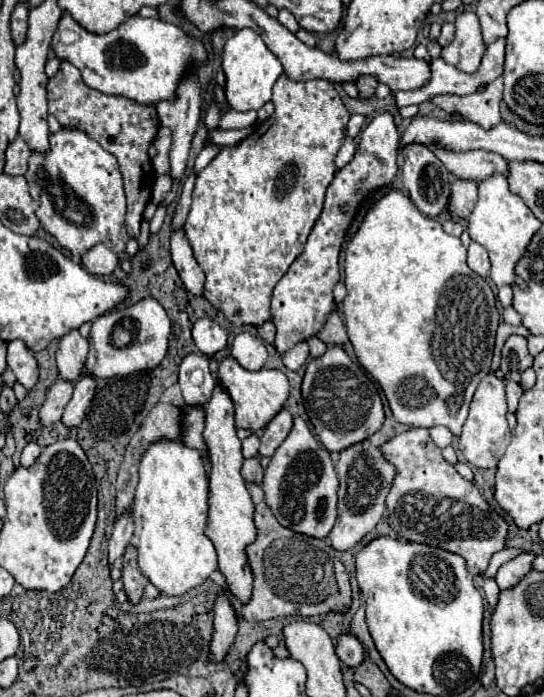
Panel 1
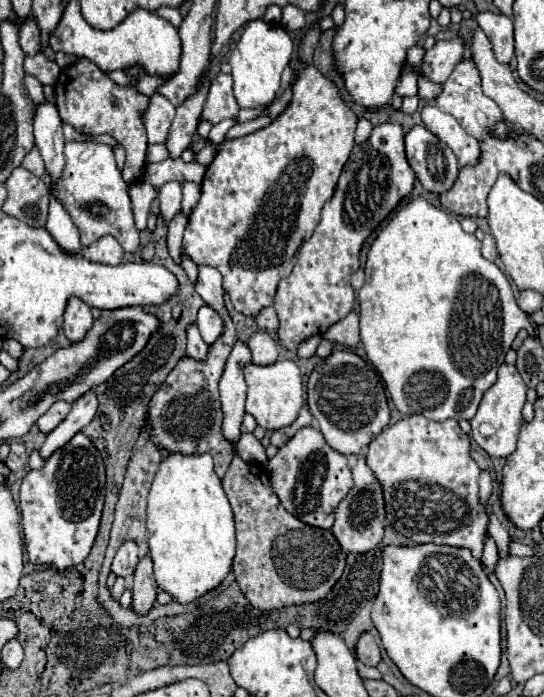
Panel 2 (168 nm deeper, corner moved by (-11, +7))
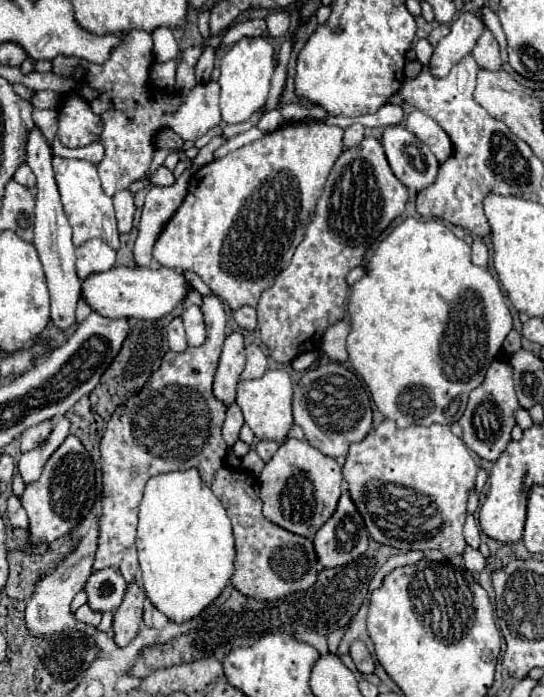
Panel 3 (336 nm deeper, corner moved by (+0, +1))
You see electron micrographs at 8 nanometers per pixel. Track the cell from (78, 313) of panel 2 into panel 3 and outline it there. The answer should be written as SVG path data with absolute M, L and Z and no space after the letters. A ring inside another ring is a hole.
M34 128L28 134L28 166L32 168L32 172L38 178L36 184L36 226L34 226L34 248L38 250L44 274L46 274L46 282L48 282L48 290L50 290L50 300L52 300L52 320L58 328L68 328L70 324L76 322L74 312L76 312L76 302L82 290L80 278L76 276L74 270L74 244L72 244L72 228L62 212L62 204L60 204L60 194L56 188L56 180L54 180L54 172L52 172L52 152L50 146L46 144L44 136L40 134L38 128Z

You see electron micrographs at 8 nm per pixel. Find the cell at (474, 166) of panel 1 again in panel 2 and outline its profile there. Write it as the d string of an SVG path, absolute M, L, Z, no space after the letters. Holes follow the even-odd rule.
M425 106L421 118L425 128L453 150L459 166L477 164L477 160L481 158L481 142L467 134L451 114L441 112L437 106Z

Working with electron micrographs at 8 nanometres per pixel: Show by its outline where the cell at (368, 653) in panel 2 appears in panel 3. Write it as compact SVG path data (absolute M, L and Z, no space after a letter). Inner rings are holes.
M356 640L352 642L350 646L350 656L356 664L356 668L362 672L362 674L372 674L374 672L374 660L366 648L366 644L362 640Z

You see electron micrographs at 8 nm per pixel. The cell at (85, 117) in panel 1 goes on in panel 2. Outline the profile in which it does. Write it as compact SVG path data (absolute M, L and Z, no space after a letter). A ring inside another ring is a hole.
M79 58L71 66L61 70L55 84L55 104L63 122L71 124L79 134L99 136L111 134L123 144L127 152L123 180L133 186L143 178L145 156L147 156L147 134L143 124L143 112L149 106L149 96L141 94L137 88L115 84L105 72L101 72L91 60Z

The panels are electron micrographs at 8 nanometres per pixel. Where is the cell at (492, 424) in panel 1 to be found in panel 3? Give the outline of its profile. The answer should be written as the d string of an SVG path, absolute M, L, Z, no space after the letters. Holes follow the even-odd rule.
M496 358L488 372L484 382L472 390L468 406L462 414L462 418L458 420L458 424L464 430L464 444L474 450L480 458L484 460L498 460L498 456L506 450L508 442L510 442L510 432L516 426L514 414L518 410L518 398L514 392L514 380L512 380L512 366L508 360Z

